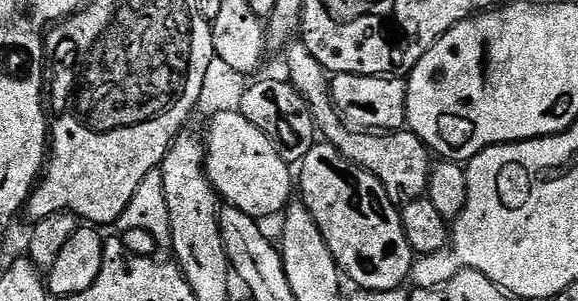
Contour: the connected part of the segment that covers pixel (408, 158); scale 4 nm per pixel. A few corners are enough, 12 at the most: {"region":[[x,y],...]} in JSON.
{"region":[[301,40],[285,50],[288,81],[317,133],[376,176],[395,204],[423,197],[430,147],[408,128],[344,124],[328,71]]}

